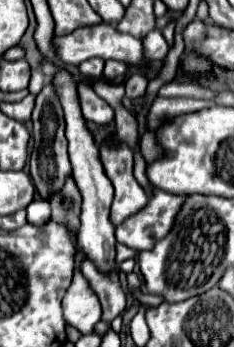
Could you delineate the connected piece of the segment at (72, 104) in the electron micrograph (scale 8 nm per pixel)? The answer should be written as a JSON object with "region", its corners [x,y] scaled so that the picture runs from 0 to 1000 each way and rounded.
{"region":[[[256,205],[248,216],[231,216],[231,239],[248,239],[248,268],[265,268],[291,447],[299,447],[299,470],[308,470],[316,522],[333,527],[333,545],[350,556],[350,620],[342,620],[350,648],[333,666],[333,700],[350,712],[350,729],[376,735],[376,746],[393,746],[402,758],[419,758],[427,781],[470,781],[470,775],[496,775],[496,758],[487,758],[496,683],[487,683],[487,654],[462,637],[487,545],[479,545],[479,527],[462,522],[462,510],[444,504],[444,487],[436,487],[436,470],[419,452],[419,418],[410,418],[410,406],[402,406],[393,383],[376,378],[368,349],[350,337],[342,297],[333,297],[333,262],[308,233],[308,216],[282,205]]]}

